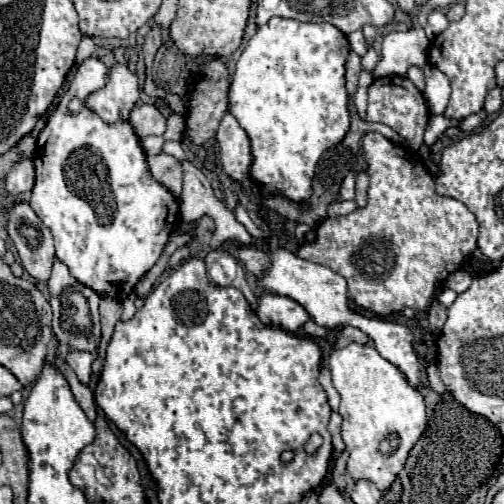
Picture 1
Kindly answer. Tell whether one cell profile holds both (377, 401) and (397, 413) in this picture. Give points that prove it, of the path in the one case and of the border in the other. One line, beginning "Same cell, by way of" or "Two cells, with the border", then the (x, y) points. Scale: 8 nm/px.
Same cell, by way of (387, 410)

